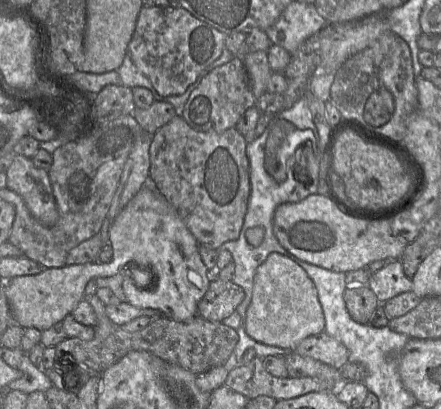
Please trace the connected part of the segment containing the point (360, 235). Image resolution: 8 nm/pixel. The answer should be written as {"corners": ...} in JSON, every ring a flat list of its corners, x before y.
{"corners":[[311,194,295,203,282,203,274,212,273,232,279,243,305,262,347,273,377,260,398,260,409,244,394,235,390,219,396,215,357,216,345,211,331,194]]}

